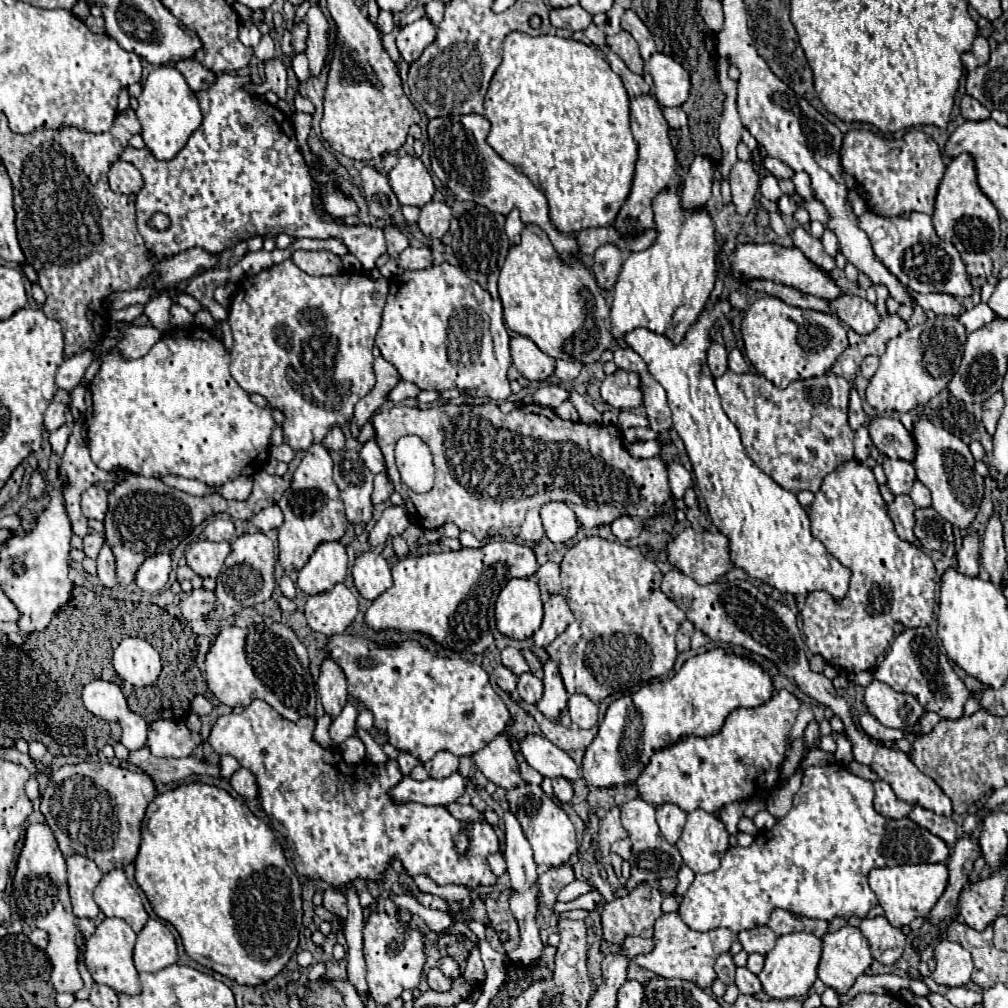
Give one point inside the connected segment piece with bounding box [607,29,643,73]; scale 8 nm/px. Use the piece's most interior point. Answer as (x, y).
(623, 44)

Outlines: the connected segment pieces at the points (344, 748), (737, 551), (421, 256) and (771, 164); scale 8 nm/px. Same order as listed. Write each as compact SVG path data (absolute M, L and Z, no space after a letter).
M349 737L339 747L341 747L341 753L343 753L343 759L347 763L351 763L351 765L365 759L365 745L363 745L363 741L359 737Z
M720 299L713 306L701 311L679 345L649 329L633 329L623 335L623 341L643 357L647 371L667 393L673 427L685 443L691 465L695 465L693 473L711 521L729 539L735 567L741 567L749 577L769 583L781 593L807 595L821 589L841 599L847 593L851 571L811 535L809 515L797 497L777 485L745 455L737 427L721 409L721 399L707 367L707 349L711 345L709 329L718 317L729 312L731 305L727 299Z
M407 247L405 251L399 253L397 257L397 267L401 267L403 271L411 271L411 269L427 269L433 263L431 259L431 251L429 247Z
M765 157L763 159L763 165L775 175L775 177L783 177L783 179L789 179L791 175L793 175L793 171L785 165L785 163L781 163L779 159L773 159L773 157Z

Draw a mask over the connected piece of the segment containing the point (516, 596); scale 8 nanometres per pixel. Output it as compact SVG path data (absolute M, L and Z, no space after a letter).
M509 579L495 603L497 629L511 639L529 639L543 619L539 585L531 579Z

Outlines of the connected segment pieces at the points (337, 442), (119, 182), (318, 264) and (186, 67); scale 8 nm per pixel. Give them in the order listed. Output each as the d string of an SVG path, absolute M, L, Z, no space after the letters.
M333 427L331 431L329 431L329 435L325 435L325 439L321 441L323 443L323 447L327 449L327 451L341 451L343 447L345 447L345 435L343 435L343 431L339 429L339 427Z
M115 161L109 171L109 185L115 193L135 195L143 187L143 177L135 165L125 161Z
M293 251L291 261L307 275L339 275L341 259L329 251Z
M195 59L179 61L179 63L175 63L175 67L185 75L189 87L197 87L197 89L193 89L195 93L205 91L205 87L209 87L209 83L213 83L213 79L215 79L215 71L203 67Z

